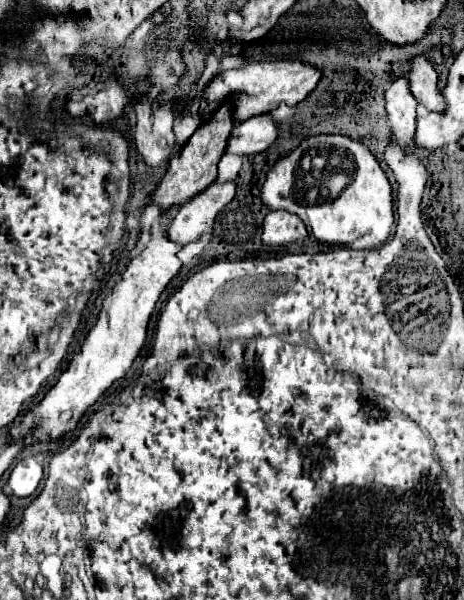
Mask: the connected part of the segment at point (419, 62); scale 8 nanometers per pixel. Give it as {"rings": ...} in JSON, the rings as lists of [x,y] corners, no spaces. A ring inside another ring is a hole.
{"rings":[[[421,54],[407,60],[407,64],[409,64],[409,86],[415,100],[427,106],[431,112],[445,110],[443,94],[437,88],[437,72],[431,66],[431,62]]]}

